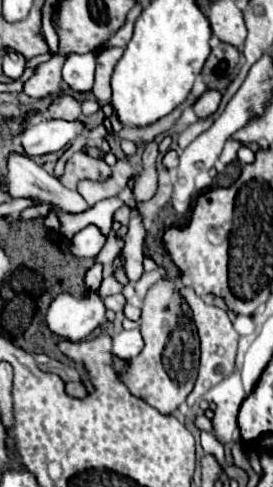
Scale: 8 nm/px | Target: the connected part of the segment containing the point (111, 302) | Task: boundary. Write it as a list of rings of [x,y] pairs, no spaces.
[[[118,293],[118,295],[110,295],[110,297],[106,297],[104,299],[104,305],[106,305],[106,309],[112,309],[112,311],[122,311],[124,309],[124,305],[126,305],[126,299],[124,299],[124,295],[122,293]]]

